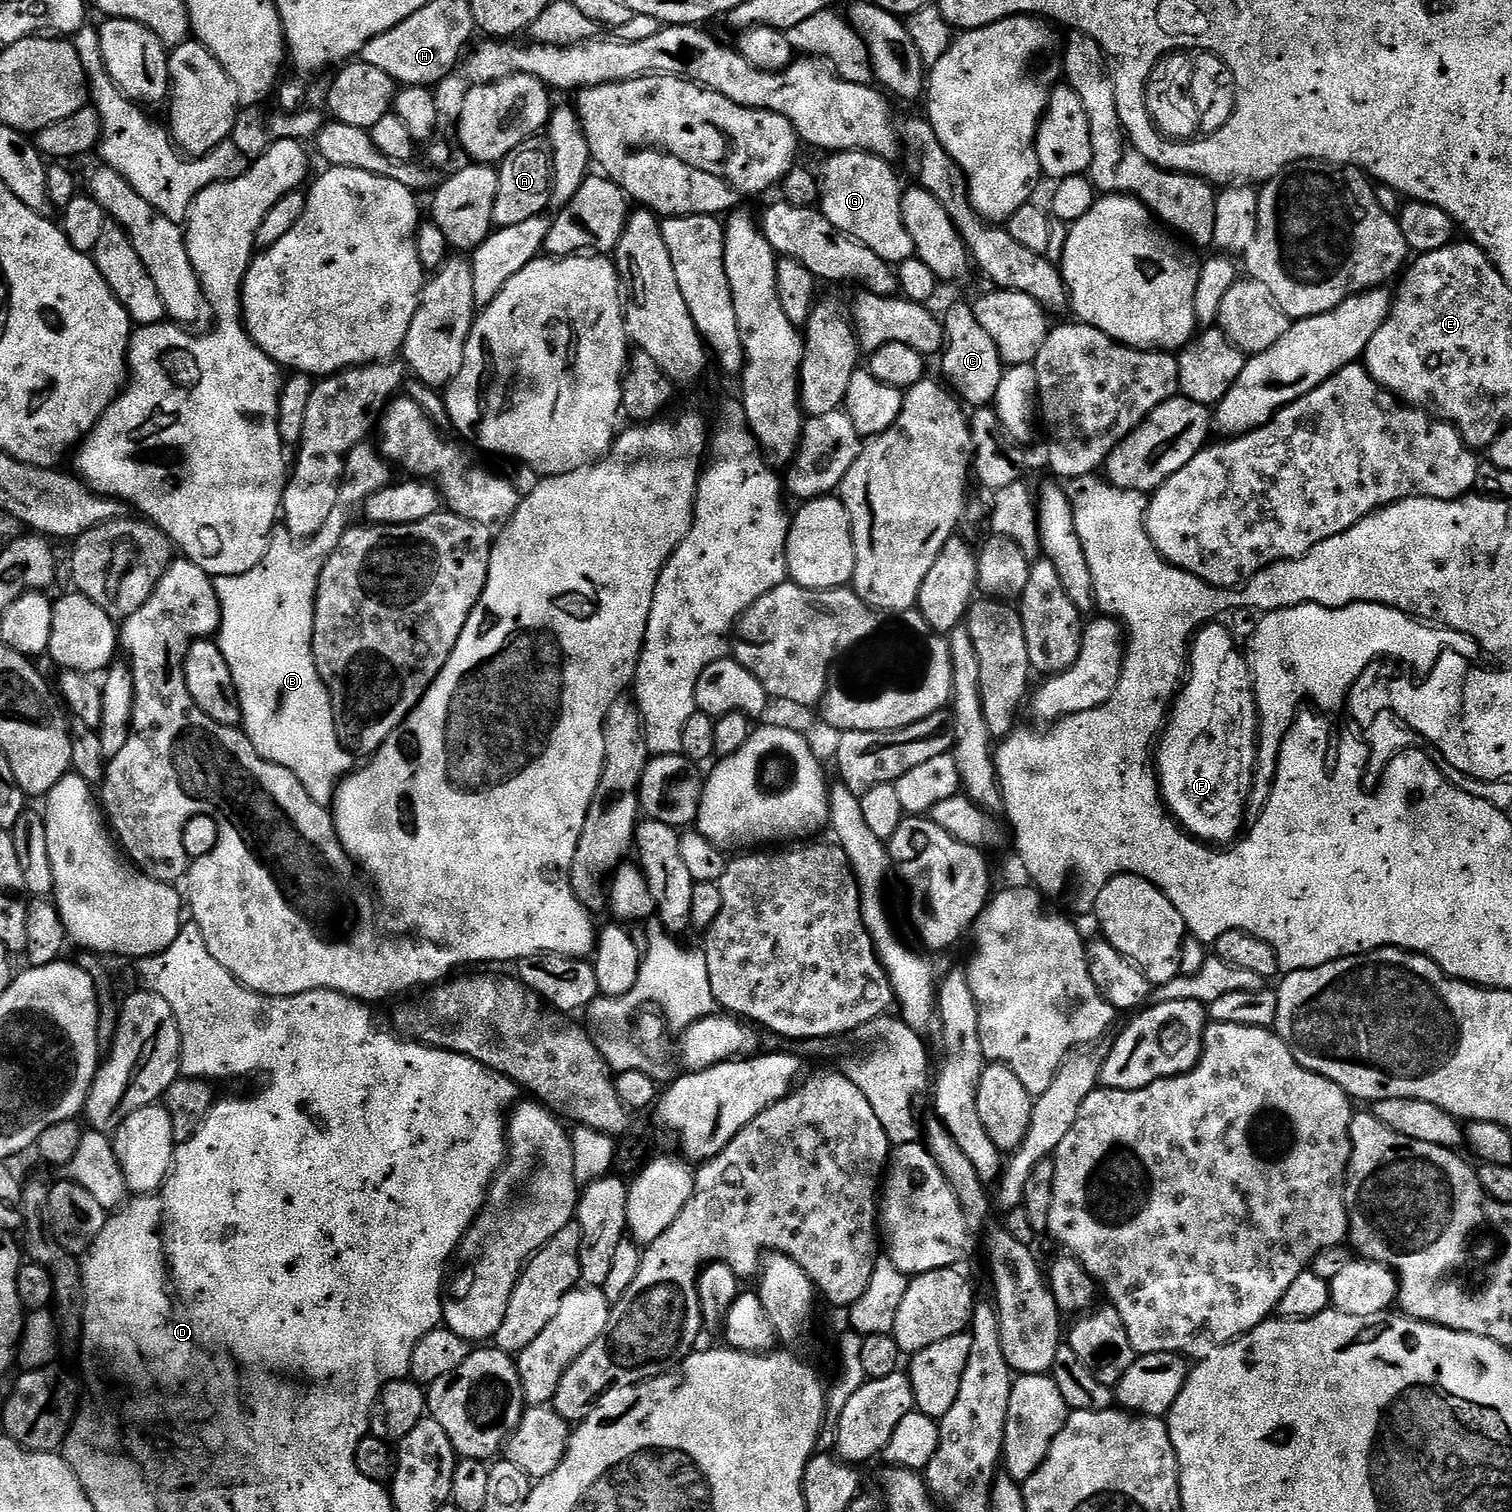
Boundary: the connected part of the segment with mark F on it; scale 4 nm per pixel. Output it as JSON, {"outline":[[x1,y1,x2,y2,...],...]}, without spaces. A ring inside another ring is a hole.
{"outline":[[1209,622,1195,633,1191,641,1190,671,1175,697,1162,732,1162,739,1158,744,1158,783,1162,799,1169,813,1189,836,1201,842,1224,846,1241,835,1244,810,1248,803,1248,794,1252,791,1257,743,1258,713,1249,661,1241,645,1240,648,1236,645,1235,638,1220,625,1220,622]]}

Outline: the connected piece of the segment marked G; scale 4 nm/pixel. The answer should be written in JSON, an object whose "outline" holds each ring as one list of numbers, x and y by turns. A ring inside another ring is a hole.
{"outline":[[834,152,818,172,818,208,840,232,869,247,891,266,913,259,916,244,902,222,900,180,893,165,869,152]]}

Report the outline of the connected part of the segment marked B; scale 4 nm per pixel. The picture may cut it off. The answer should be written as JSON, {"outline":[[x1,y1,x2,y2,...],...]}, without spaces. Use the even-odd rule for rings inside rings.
{"outline":[[368,442,359,444,347,453,348,477,341,483,340,501,334,506,334,514,326,518,326,526,322,526,318,534,309,536,306,542,301,542,287,528,277,527,268,541,266,558,262,558,262,562,254,570,237,576,217,576,214,580,220,603,218,643,222,658,226,658,226,666,230,666,230,674,238,690,242,731,248,735,254,750,258,750,262,758,290,770,290,774,294,774,294,778,298,778,298,782,306,786,306,794,310,794,310,798,314,798,314,802,318,802,318,806,323,808,328,808,336,799,336,788,340,781,353,771,354,756,342,746,338,738,334,726,332,699,314,662,312,635,316,591,330,554,334,554,342,534,353,523,352,511,355,508,357,511,364,501,369,500,378,490,389,487,390,465,379,451,370,445]]}

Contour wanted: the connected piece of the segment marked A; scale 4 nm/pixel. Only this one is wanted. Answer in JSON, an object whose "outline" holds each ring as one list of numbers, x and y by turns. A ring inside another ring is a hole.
{"outline":[[544,138,525,139,510,153,498,168,500,185,494,204,493,225,496,228,518,226,526,218,541,215,552,199,552,149]]}

